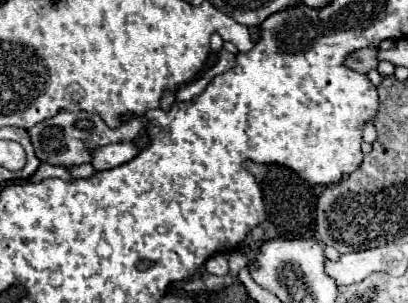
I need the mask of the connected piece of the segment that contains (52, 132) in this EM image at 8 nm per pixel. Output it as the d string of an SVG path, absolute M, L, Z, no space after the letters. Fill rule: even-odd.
M58 112L56 116L48 118L46 122L40 122L38 126L30 128L30 138L32 138L32 146L36 150L36 156L42 162L48 162L54 166L72 166L72 164L90 162L92 150L98 146L134 140L134 136L142 132L144 122L147 122L146 118L136 116L118 128L110 128L102 122L102 118L98 118L96 114L90 114L90 112Z

